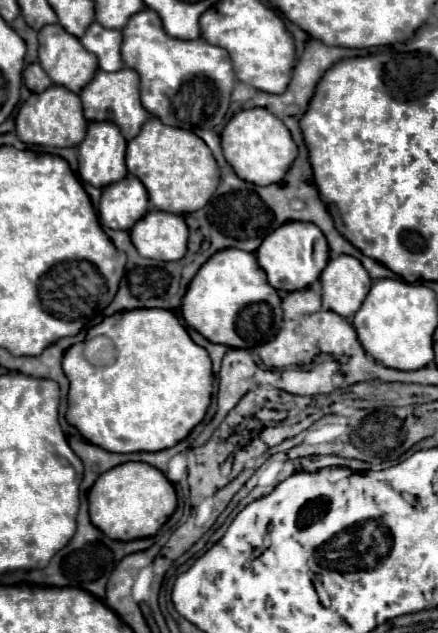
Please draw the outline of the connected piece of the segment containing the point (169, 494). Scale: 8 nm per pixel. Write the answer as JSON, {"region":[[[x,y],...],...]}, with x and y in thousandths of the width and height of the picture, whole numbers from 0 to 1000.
{"region":[[[279,731],[233,747],[201,779],[205,823],[237,845],[269,855],[306,855],[356,845],[402,804],[402,776],[370,744],[338,731]]]}

